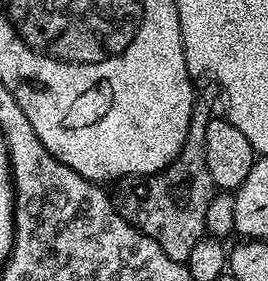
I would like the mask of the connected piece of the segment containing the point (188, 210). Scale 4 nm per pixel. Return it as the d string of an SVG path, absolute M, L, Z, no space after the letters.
M202 100L195 101L186 143L176 160L172 160L172 164L164 167L159 174L121 179L116 186L118 195L115 193L112 198L124 220L131 222L140 233L156 240L166 255L179 264L186 263L196 240L206 234L204 212L208 212L208 204L216 193L204 148L204 132L211 117L212 111Z

